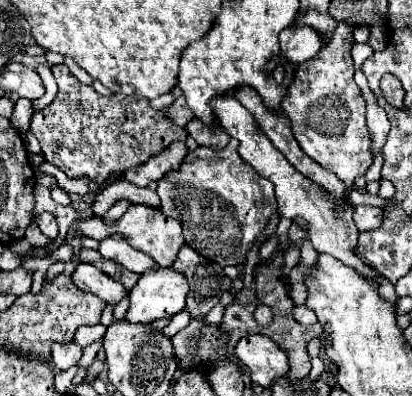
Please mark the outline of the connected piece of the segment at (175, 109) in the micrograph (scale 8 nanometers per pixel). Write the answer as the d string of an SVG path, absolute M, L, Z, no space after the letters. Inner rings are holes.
M180 96L180 98L176 98L176 102L166 110L166 114L168 116L172 116L172 120L174 120L174 124L178 124L178 126L186 126L192 118L194 118L194 114L192 114L192 110L186 106L186 100L184 100L184 96Z

